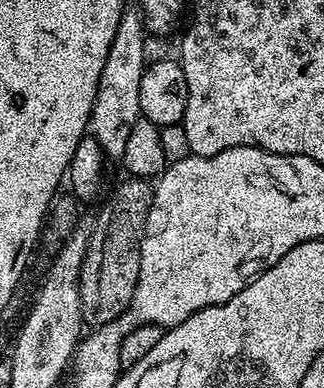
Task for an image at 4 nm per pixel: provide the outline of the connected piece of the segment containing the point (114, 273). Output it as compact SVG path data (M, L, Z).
M128 177L94 217L86 258L79 271L79 293L86 323L93 328L118 319L130 307L140 274L140 242L151 206L152 185L140 177Z

